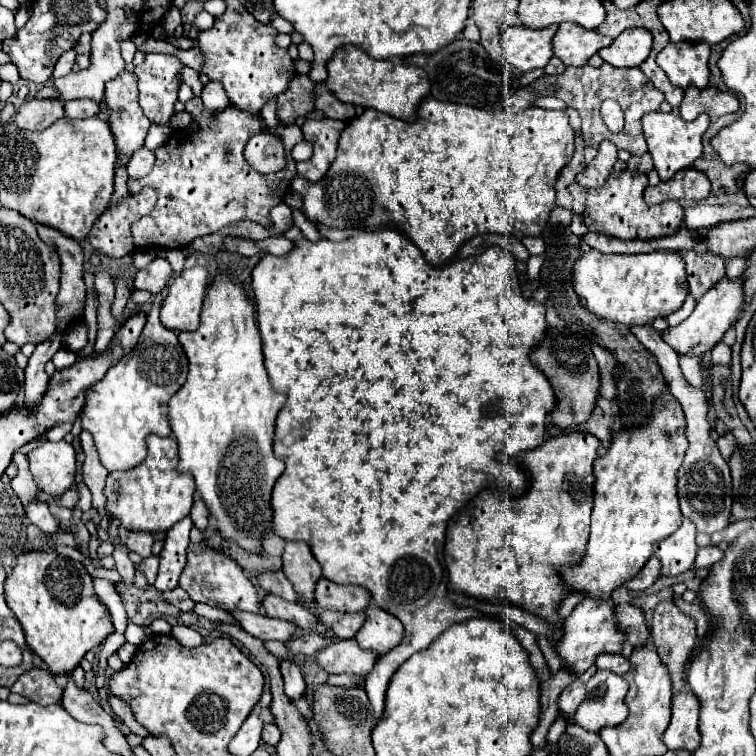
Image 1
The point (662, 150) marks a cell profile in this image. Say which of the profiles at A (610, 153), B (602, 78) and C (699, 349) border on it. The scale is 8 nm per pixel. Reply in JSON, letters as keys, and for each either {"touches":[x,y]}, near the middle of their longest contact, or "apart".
{"A":"apart","B":{"touches":[642,127]},"C":"apart"}

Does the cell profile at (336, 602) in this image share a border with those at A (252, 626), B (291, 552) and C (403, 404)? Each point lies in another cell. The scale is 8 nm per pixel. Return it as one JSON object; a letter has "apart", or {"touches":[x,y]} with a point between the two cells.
{"A":"apart","B":{"touches":[315,588]},"C":{"touches":[350,584]}}

